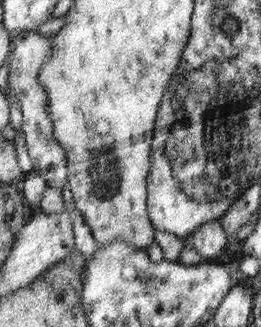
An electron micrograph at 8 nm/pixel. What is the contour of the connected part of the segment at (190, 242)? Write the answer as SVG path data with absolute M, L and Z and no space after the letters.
M220 220L207 222L195 230L190 236L184 238L186 246L193 247L204 258L205 263L214 258L220 258L226 250L229 234L224 230Z

